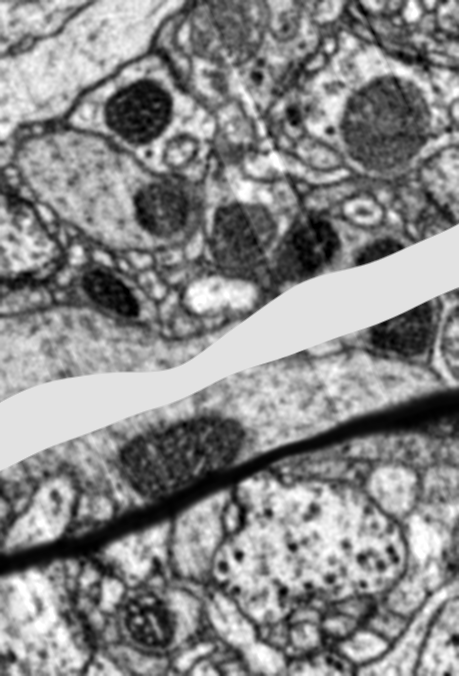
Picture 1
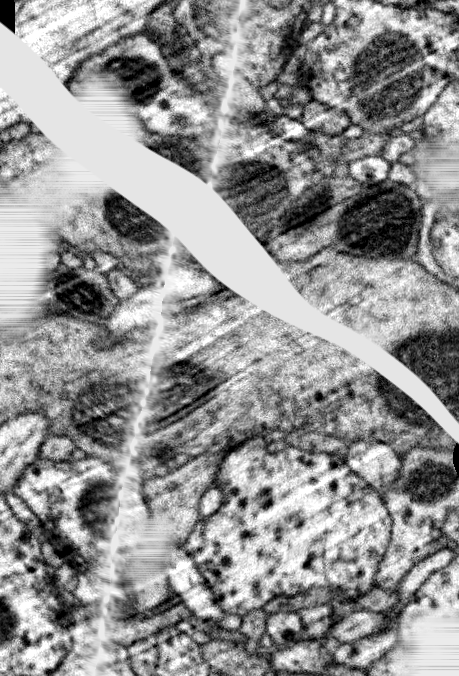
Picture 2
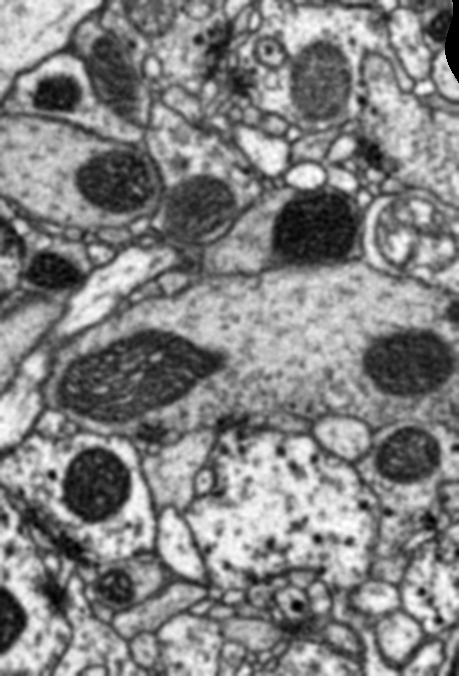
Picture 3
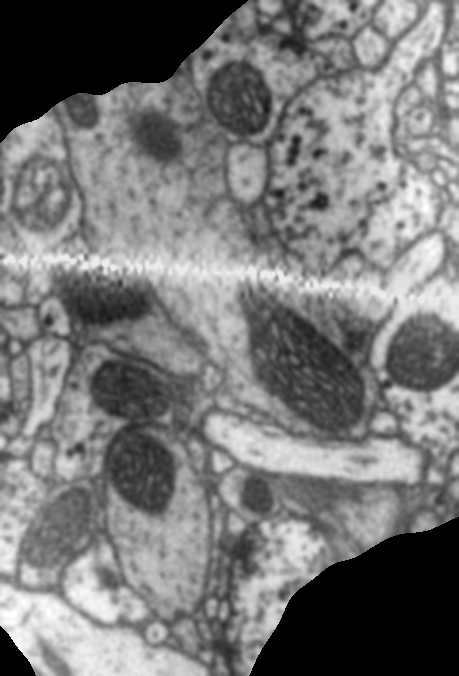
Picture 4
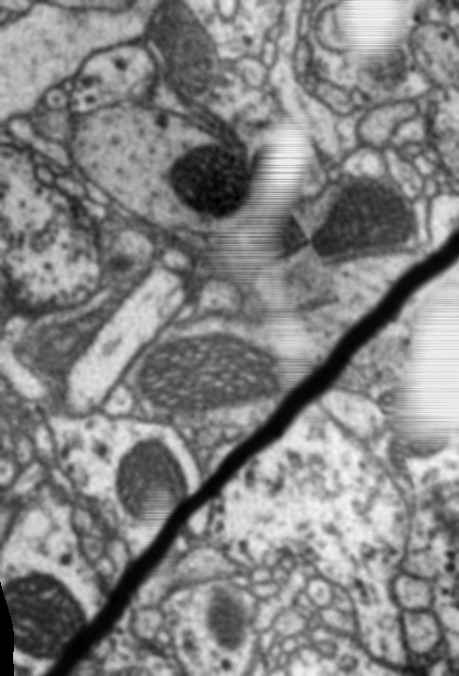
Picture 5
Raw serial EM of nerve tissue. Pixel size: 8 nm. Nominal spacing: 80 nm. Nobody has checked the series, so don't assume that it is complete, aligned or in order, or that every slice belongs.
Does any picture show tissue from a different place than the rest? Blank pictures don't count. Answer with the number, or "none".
none

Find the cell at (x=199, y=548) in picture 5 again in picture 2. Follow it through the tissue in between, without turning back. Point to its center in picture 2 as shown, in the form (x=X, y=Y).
(x=125, y=632)

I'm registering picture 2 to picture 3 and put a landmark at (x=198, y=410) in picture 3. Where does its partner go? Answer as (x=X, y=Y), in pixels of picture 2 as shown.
(x=212, y=427)

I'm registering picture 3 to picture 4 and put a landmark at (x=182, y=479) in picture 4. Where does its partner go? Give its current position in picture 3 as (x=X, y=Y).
(x=100, y=212)

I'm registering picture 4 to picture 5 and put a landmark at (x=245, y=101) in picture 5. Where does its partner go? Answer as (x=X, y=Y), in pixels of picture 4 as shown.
(x=70, y=446)

